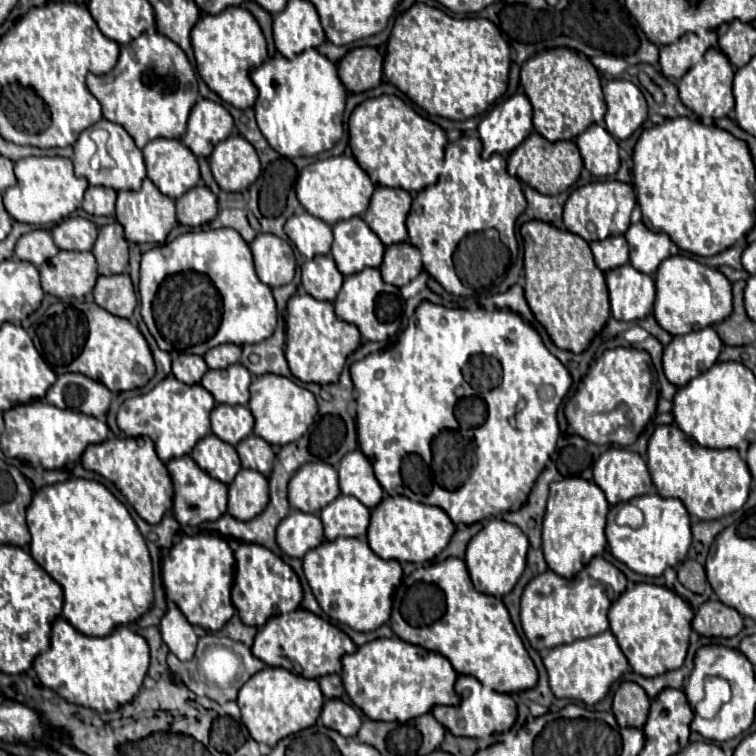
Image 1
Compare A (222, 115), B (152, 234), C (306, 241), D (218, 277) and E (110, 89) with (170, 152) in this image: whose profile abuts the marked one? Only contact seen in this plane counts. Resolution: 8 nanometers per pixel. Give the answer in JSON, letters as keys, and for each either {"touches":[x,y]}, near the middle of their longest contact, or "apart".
{"A":{"touches":[188,148]},"B":{"touches":[159,189]},"C":"apart","D":"apart","E":{"touches":[161,137]}}

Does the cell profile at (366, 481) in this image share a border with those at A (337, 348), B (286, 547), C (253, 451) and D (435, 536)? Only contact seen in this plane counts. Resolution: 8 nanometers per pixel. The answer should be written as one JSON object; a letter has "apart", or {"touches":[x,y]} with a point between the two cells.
{"A":"apart","B":"apart","C":"apart","D":{"touches":[377,503]}}

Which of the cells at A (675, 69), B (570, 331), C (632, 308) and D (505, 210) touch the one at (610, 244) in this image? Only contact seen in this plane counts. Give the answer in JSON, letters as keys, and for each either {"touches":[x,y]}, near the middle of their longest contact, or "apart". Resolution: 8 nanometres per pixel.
{"A":"apart","B":{"touches":[594,260]},"C":{"touches":[617,266]},"D":"apart"}

